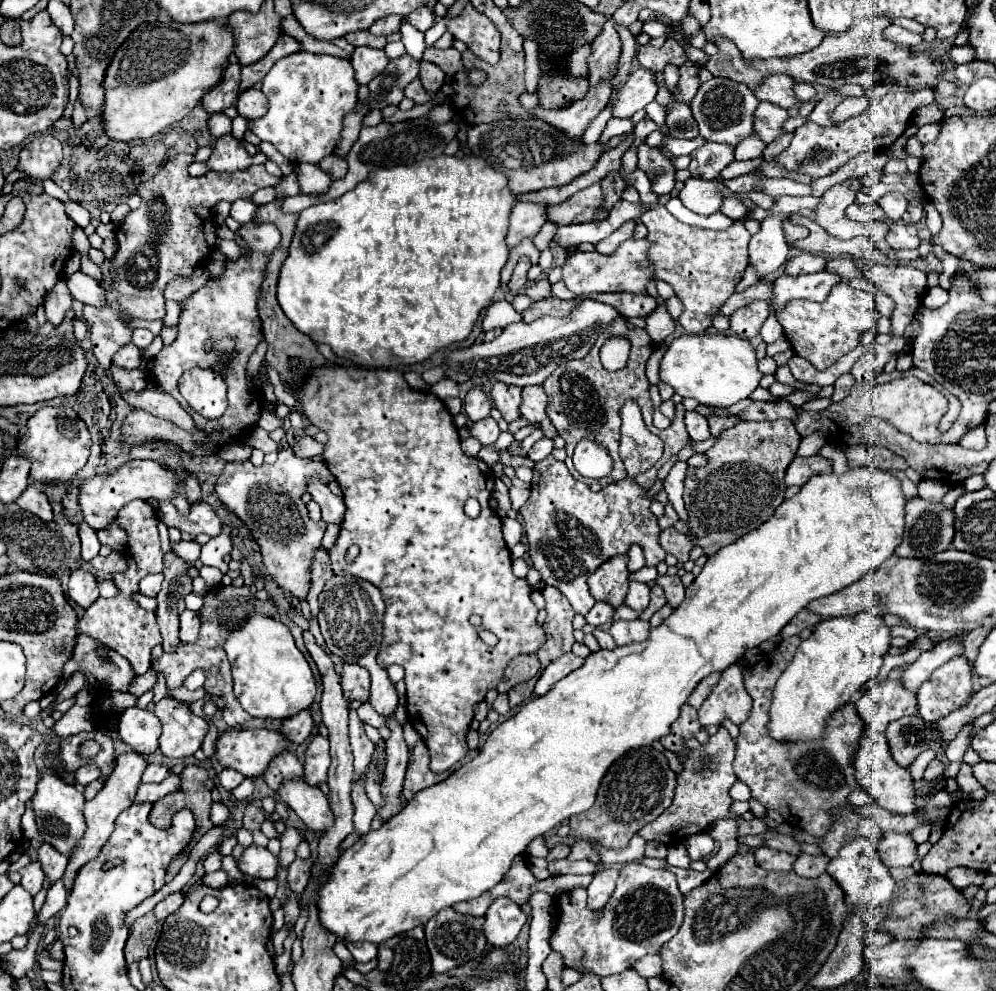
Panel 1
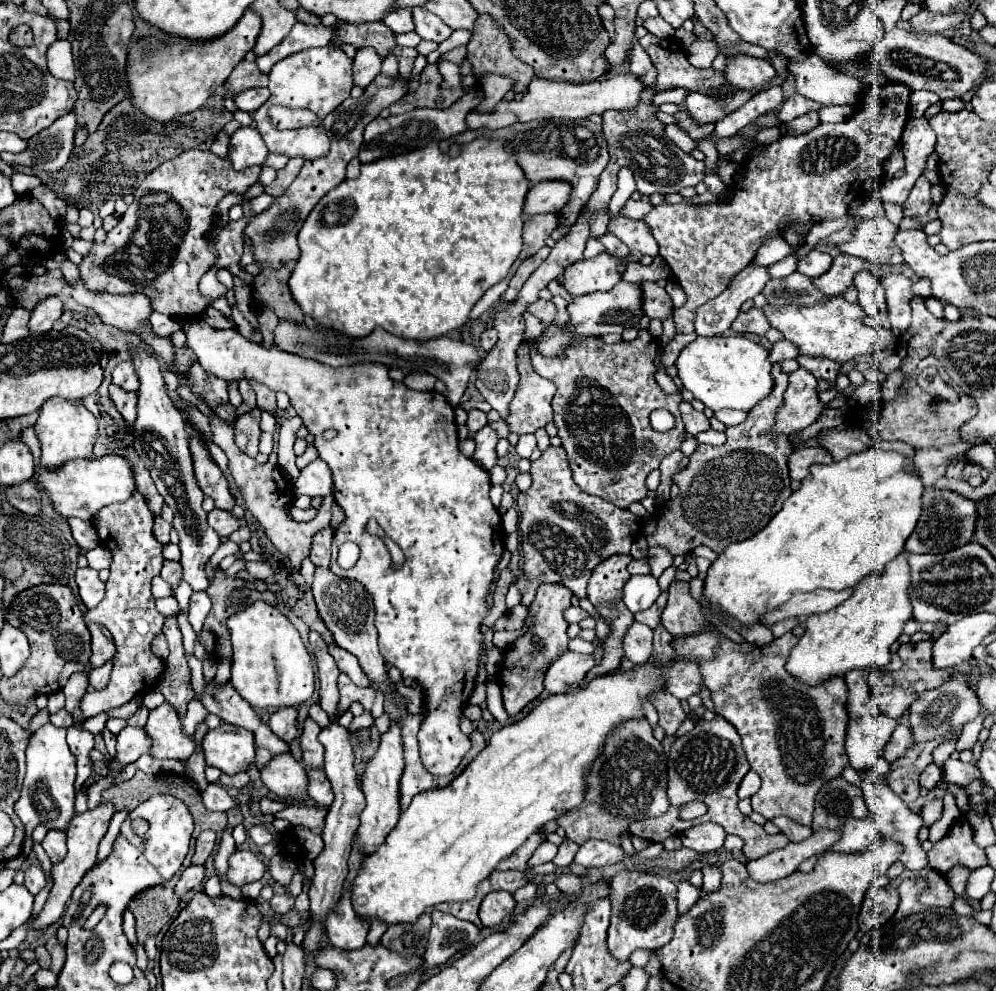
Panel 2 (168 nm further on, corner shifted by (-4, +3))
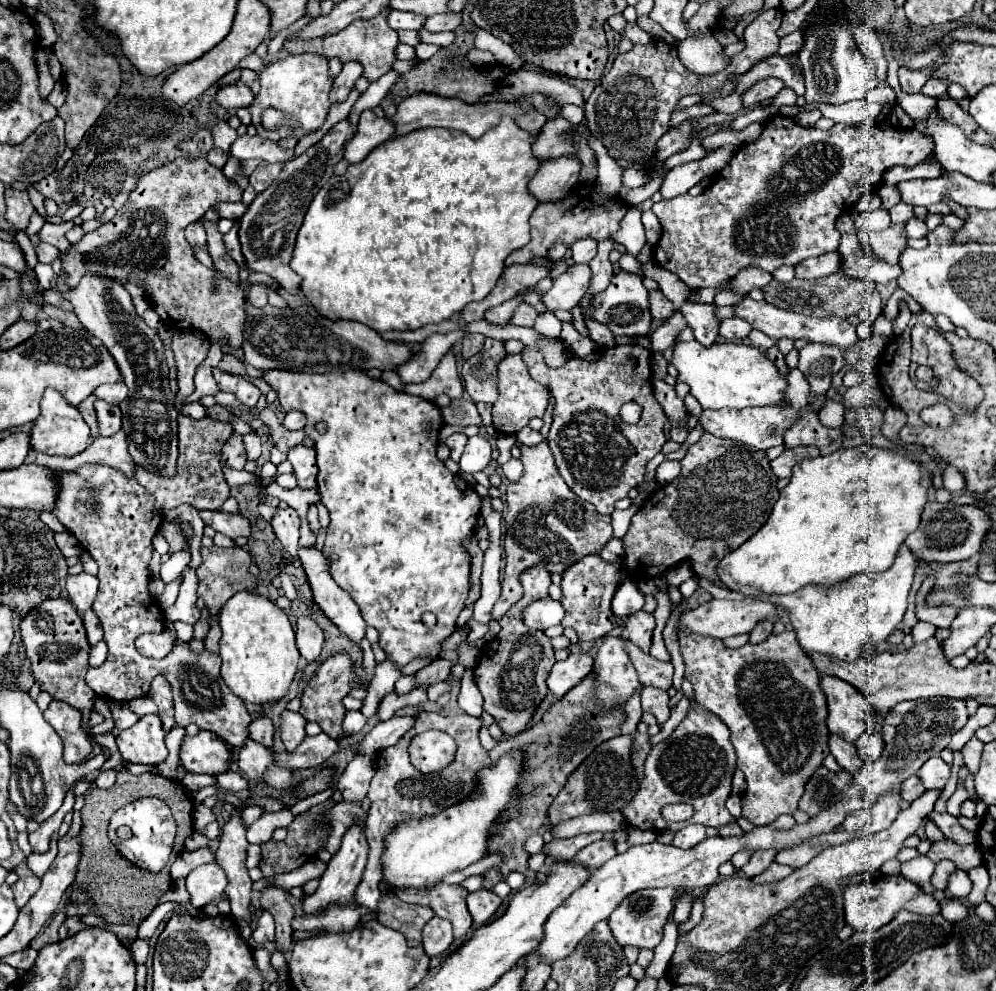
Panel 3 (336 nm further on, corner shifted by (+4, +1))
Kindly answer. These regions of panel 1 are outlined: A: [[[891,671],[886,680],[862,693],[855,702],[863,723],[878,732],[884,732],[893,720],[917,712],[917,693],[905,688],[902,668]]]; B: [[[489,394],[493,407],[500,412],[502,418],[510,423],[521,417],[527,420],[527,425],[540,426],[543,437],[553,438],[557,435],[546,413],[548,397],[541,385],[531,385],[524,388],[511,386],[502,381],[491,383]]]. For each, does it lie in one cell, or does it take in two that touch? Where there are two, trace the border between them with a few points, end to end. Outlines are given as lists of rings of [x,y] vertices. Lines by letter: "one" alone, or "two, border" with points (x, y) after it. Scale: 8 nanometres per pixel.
A: one
B: two, border (521, 388), (520, 403), (517, 407), (520, 416)

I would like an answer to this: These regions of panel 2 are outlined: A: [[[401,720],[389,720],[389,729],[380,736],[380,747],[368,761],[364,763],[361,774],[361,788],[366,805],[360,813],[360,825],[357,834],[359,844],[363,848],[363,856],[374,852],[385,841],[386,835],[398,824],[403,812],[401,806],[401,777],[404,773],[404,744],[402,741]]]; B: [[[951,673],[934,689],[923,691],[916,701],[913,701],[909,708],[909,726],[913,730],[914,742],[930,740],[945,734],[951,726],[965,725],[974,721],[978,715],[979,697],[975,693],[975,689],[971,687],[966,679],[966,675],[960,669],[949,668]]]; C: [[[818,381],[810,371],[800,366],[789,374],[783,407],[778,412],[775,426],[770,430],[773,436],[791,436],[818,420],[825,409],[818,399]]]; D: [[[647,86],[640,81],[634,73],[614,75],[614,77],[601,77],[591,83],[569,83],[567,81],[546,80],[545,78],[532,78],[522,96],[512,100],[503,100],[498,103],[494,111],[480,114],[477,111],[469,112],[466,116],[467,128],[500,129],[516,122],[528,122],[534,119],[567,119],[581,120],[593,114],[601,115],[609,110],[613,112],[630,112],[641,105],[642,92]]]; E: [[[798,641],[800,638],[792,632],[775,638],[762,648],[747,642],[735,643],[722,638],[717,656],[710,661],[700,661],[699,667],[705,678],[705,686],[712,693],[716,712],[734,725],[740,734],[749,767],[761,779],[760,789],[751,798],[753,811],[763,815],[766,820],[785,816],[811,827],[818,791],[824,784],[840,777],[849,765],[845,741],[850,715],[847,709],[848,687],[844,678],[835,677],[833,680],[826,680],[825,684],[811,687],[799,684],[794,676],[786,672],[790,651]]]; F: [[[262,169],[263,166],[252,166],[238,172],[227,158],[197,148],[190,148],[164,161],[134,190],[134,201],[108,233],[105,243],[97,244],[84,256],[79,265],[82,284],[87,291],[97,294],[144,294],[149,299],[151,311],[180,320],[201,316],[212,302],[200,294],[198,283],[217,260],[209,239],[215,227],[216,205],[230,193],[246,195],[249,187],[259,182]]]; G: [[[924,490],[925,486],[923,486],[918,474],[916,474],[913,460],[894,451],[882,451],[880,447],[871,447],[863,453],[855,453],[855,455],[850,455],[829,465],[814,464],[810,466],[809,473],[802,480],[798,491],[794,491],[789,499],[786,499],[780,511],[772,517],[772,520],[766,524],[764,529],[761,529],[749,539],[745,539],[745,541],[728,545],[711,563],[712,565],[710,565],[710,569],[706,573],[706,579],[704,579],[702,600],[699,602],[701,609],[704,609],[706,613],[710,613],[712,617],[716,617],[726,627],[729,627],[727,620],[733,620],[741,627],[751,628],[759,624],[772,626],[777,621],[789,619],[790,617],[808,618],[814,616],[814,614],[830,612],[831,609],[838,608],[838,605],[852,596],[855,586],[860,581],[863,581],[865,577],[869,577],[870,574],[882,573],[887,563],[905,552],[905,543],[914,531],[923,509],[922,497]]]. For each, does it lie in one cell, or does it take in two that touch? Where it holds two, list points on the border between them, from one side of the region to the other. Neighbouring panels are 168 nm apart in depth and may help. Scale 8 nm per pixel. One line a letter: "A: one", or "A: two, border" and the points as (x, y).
A: one
B: one
C: one
D: one
E: one
F: one
G: two, border (853, 588), (817, 588), (808, 592), (796, 592), (779, 607), (768, 612), (761, 623)

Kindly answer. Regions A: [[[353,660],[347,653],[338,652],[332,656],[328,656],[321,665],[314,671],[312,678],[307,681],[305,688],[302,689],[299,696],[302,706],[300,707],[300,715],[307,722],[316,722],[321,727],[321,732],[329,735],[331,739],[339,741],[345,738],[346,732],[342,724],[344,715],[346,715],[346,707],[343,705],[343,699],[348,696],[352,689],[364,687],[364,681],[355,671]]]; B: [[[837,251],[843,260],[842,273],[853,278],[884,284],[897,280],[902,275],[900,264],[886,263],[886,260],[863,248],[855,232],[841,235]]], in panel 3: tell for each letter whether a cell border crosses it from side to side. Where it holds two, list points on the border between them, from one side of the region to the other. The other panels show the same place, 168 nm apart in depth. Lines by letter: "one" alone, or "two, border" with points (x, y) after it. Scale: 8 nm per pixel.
A: one
B: one

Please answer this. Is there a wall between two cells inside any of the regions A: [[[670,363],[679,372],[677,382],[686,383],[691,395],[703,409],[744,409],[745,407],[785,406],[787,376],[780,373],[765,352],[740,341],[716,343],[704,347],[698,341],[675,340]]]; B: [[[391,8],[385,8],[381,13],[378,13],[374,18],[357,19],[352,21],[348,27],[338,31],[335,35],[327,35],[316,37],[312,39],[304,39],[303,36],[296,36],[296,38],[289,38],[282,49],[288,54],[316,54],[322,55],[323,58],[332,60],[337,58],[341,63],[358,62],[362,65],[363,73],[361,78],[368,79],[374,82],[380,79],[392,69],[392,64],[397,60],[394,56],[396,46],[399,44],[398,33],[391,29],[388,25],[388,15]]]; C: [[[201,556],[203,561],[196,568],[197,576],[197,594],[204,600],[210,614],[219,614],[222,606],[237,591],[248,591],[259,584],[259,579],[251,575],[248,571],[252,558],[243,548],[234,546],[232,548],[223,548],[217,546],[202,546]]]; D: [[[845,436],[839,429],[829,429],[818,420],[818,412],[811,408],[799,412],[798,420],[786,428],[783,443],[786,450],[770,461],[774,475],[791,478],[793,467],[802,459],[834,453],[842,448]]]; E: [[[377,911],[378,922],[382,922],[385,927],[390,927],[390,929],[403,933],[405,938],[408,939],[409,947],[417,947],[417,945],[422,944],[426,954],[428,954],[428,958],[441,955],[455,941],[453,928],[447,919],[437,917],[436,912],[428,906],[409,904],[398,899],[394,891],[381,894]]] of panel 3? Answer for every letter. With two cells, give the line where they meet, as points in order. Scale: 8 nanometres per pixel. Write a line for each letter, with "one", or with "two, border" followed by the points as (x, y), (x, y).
A: one
B: one
C: one
D: two, border (786, 449), (798, 445), (813, 445), (819, 450), (820, 454)
E: two, border (435, 916), (422, 927), (421, 943)

